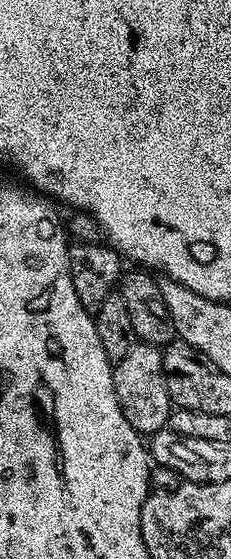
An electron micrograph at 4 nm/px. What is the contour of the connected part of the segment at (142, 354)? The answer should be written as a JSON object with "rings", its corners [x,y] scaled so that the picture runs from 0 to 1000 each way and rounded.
{"rings":[[[589,612],[541,639],[502,648],[485,662],[494,701],[541,753],[576,762],[584,773],[623,782],[710,769],[736,755],[749,723],[727,710],[723,685],[710,682],[706,633],[684,621],[649,614]]]}

